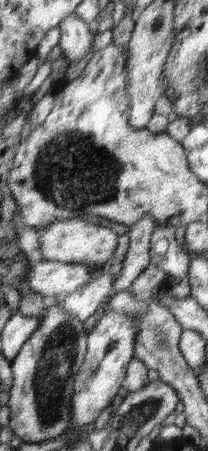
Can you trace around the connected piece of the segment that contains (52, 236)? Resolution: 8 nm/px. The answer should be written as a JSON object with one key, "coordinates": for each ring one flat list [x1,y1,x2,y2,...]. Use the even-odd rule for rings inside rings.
{"coordinates":[[84,217,76,220,58,219,40,230,41,260,65,263,88,263,92,267,105,267,106,262,116,252,118,234,108,227,102,227,95,222,84,222]]}

